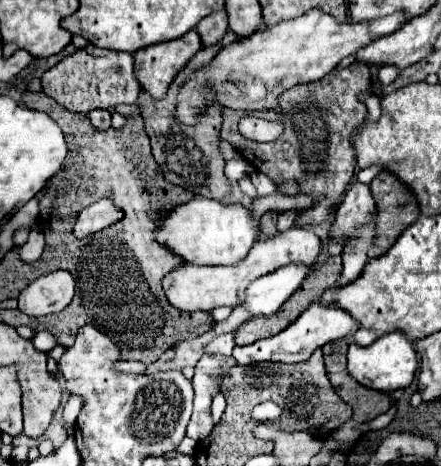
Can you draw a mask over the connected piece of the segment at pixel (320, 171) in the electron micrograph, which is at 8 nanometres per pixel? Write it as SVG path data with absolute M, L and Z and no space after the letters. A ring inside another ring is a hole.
M351 63L349 69L331 71L323 79L311 81L305 87L309 87L309 91L285 91L279 95L279 107L285 115L285 133L271 143L257 143L257 141L249 141L249 139L241 137L237 131L237 111L235 109L223 107L223 125L221 125L221 139L229 141L249 163L253 163L253 167L257 171L265 173L275 183L279 193L285 183L297 181L299 193L311 195L315 205L301 209L295 215L295 227L313 227L313 225L329 223L335 217L333 215L335 205L355 175L357 163L355 163L355 153L353 153L349 139L351 139L351 133L355 131L355 127L359 127L367 117L367 107L359 99L359 95L371 91L371 71L369 71L369 67L363 67L363 63Z

